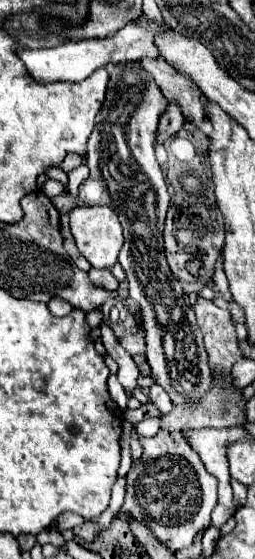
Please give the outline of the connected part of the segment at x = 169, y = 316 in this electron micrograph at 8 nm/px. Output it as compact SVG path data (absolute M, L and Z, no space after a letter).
M139 61L111 65L107 73L109 73L107 95L97 113L95 129L87 139L85 157L87 157L87 167L91 171L87 181L93 181L101 189L105 189L101 193L101 203L113 207L123 227L125 245L119 253L119 263L129 281L129 295L139 305L141 325L147 341L145 355L151 365L151 377L157 385L161 385L167 391L173 405L183 405L187 409L193 409L195 405L199 405L203 395L211 389L211 367L207 363L207 351L203 349L203 333L199 333L199 327L195 323L195 313L191 307L185 305L181 283L171 273L163 249L163 223L165 223L165 213L171 195L163 181L159 163L155 159L155 131L157 131L159 113L163 113L165 99L159 87L155 85L155 81L151 81L151 77L147 77L143 69L139 69Z

